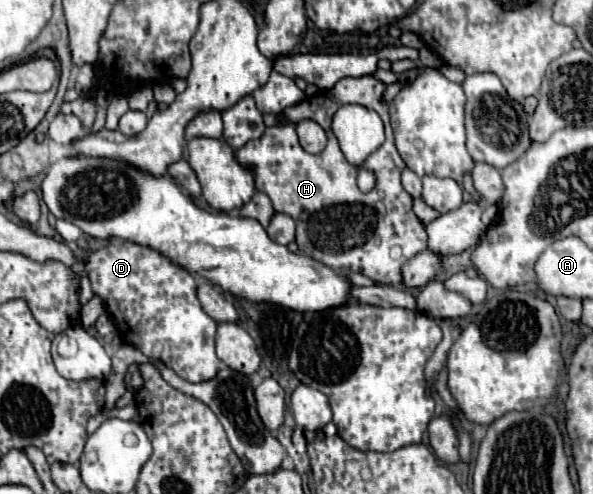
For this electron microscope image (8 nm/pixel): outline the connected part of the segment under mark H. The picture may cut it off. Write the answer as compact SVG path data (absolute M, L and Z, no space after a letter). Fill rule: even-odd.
M374 76L344 78L332 90L318 92L312 98L304 98L302 102L286 108L282 116L288 118L290 124L266 128L262 138L250 140L236 150L236 158L238 162L254 168L256 188L270 196L274 210L294 218L296 242L302 254L320 260L334 270L360 272L378 284L390 286L402 282L402 264L428 248L428 236L426 226L412 210L414 200L400 180L406 164L394 146L388 104L382 100L384 92L386 84ZM344 104L362 104L372 108L384 120L386 142L364 162L364 168L376 176L376 184L370 192L362 192L358 188L358 172L344 160L338 140L330 128L330 118ZM306 118L316 120L326 130L328 144L320 154L308 154L298 142L296 122Z

